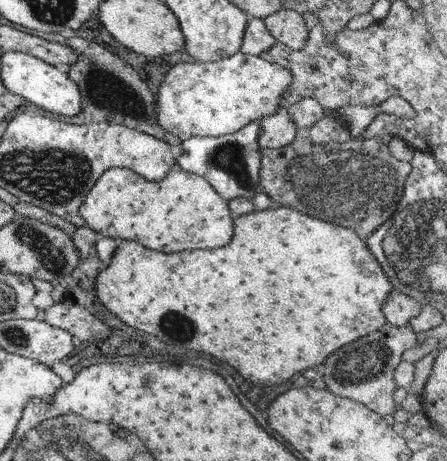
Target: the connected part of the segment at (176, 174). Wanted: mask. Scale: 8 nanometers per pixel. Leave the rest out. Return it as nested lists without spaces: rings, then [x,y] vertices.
[[[176,166],[159,182],[145,180],[132,170],[115,167],[106,170],[80,208],[85,225],[99,237],[140,242],[157,252],[214,250],[232,240],[232,212],[210,182]]]

